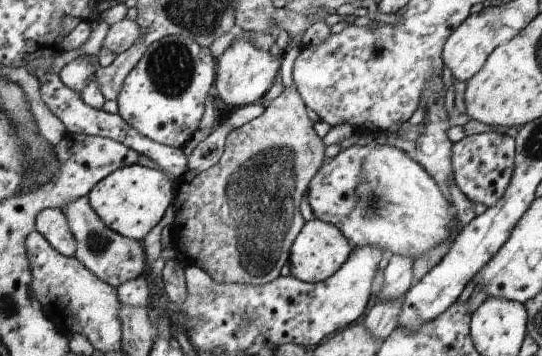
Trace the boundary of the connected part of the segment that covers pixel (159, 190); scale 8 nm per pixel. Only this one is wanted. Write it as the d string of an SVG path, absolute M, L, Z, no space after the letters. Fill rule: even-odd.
M130 165L103 178L87 195L91 208L114 232L123 237L144 240L157 226L173 200L173 184L161 170Z

